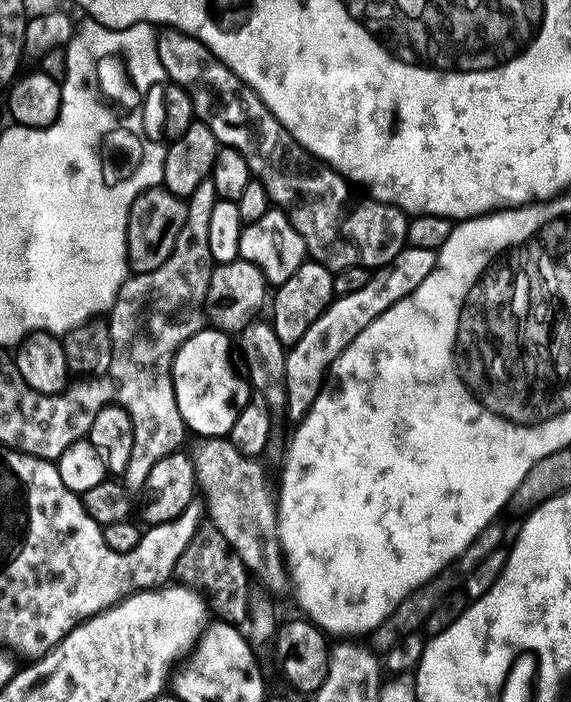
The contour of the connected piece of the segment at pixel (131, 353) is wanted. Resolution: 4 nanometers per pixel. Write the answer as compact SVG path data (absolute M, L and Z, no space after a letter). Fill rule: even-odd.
M211 178L203 180L198 190L194 190L194 194L186 197L188 205L186 226L182 226L182 234L178 234L178 242L174 246L172 256L166 258L166 262L162 262L158 270L129 275L120 288L120 293L117 294L106 320L112 339L112 361L108 363L107 371L112 372L113 382L120 387L118 400L130 414L134 434L134 450L130 450L130 462L126 462L126 470L122 474L122 483L132 494L139 493L143 489L144 480L150 478L150 470L154 470L154 466L158 466L162 458L181 451L180 439L186 436L182 427L184 419L182 414L178 414L176 391L172 385L172 363L182 342L189 340L206 324L208 283L214 267L210 254L210 213L214 211L217 199ZM142 452L148 455L145 460L140 457Z

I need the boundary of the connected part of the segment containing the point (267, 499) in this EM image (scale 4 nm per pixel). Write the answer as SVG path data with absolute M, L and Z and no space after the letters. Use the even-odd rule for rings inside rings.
M204 438L200 445L190 452L192 466L196 471L196 486L206 509L211 527L216 528L226 542L242 558L245 568L253 577L256 576L272 592L289 591L288 570L284 563L284 553L280 551L280 525L276 523L276 506L278 503L274 490L268 487L268 476L264 473L261 461L244 456L227 438Z

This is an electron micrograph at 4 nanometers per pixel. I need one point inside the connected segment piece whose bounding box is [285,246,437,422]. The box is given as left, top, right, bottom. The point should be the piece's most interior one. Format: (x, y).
(307, 362)

